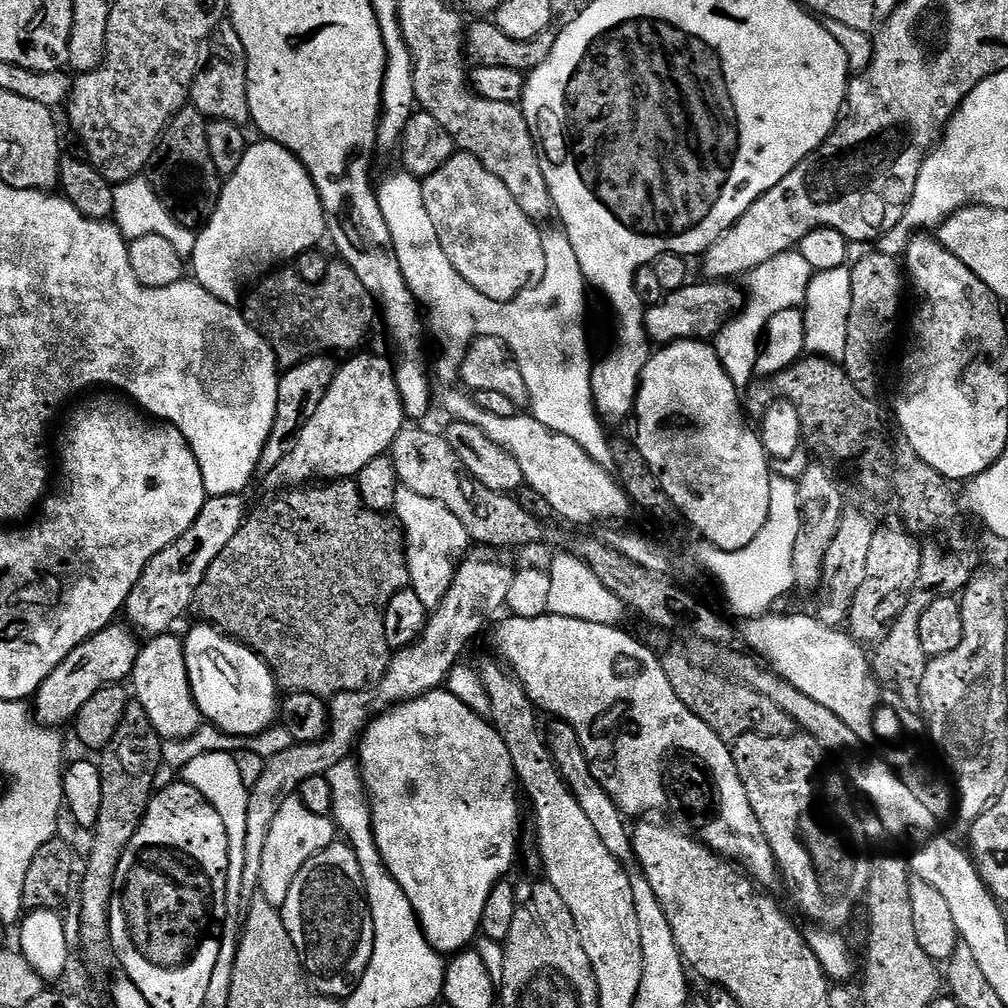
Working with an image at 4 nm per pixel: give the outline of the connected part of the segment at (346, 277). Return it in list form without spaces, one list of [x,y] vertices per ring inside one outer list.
[[[343,262],[329,263],[328,273],[321,284],[302,282],[302,278],[295,270],[280,271],[284,270],[276,270],[271,274],[265,275],[243,297],[242,311],[248,325],[260,334],[261,340],[270,349],[275,363],[281,369],[290,369],[296,364],[301,364],[303,360],[310,359],[312,356],[336,354],[332,352],[349,351],[348,353],[351,353],[356,350],[351,350],[351,348],[358,347],[367,338],[368,331],[372,328],[372,323],[375,320],[377,323],[378,305],[376,300],[370,294],[370,290],[366,290],[366,286],[362,286],[362,281],[358,279],[358,274],[354,274],[354,270],[348,264]]]

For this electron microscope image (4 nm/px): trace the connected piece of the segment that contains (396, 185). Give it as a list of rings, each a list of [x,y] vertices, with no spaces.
[[[407,174],[392,176],[389,180],[379,181],[376,194],[382,218],[386,218],[386,226],[390,226],[390,234],[394,242],[394,250],[398,254],[398,266],[402,266],[402,274],[417,298],[428,296],[426,304],[426,320],[432,328],[449,344],[456,348],[467,346],[477,338],[489,336],[500,341],[508,349],[518,370],[526,382],[530,414],[542,426],[570,438],[597,464],[607,465],[612,458],[610,436],[607,436],[605,425],[596,414],[596,403],[592,400],[592,369],[590,356],[588,360],[588,332],[584,329],[584,319],[588,316],[588,292],[590,285],[582,274],[582,266],[578,266],[578,254],[574,254],[574,246],[570,246],[570,238],[562,228],[544,228],[542,250],[546,257],[546,274],[542,282],[527,292],[518,294],[508,304],[493,304],[490,298],[478,294],[458,270],[446,258],[446,250],[442,250],[442,242],[438,242],[438,234],[434,230],[434,222],[430,222],[430,214],[426,214],[424,205],[424,186],[417,177]]]

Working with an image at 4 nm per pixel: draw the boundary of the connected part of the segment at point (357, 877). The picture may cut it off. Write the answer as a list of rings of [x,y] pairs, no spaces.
[[[333,842],[326,846],[326,850],[314,854],[314,858],[310,858],[310,862],[298,870],[298,878],[294,878],[290,885],[290,894],[286,894],[282,915],[290,942],[294,942],[300,955],[300,964],[304,968],[308,985],[320,996],[331,996],[333,1000],[343,1001],[356,989],[374,950],[374,922],[368,909],[368,899],[354,850],[347,843]]]

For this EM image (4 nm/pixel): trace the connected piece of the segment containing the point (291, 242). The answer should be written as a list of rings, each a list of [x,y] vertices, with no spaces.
[[[261,139],[259,143],[249,143],[238,170],[234,170],[234,174],[223,181],[218,206],[210,222],[199,229],[190,257],[190,272],[196,275],[193,276],[195,283],[214,294],[214,298],[233,306],[241,303],[249,285],[283,265],[280,264],[283,260],[292,262],[304,252],[313,251],[319,245],[316,243],[320,239],[323,241],[326,236],[320,195],[300,159],[289,148],[273,140]]]

